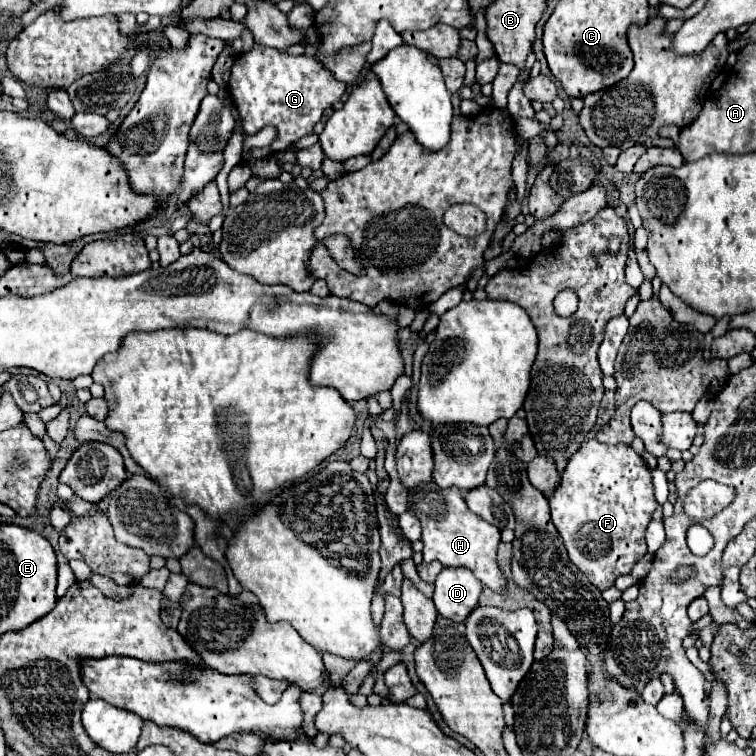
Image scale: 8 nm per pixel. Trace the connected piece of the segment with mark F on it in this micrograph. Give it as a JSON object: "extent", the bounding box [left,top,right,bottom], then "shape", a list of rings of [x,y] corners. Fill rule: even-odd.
{"extent":[550,439,656,591],"shape":[[[588,439],[570,457],[560,487],[550,501],[552,521],[564,539],[570,561],[600,591],[614,585],[616,577],[628,575],[636,561],[646,555],[646,527],[656,509],[652,475],[642,457],[630,445],[602,445]]]}

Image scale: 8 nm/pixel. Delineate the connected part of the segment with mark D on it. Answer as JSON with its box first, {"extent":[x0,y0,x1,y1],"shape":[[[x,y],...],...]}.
{"extent":[434,567,482,623],"shape":[[[444,567],[436,577],[434,605],[438,613],[450,621],[464,623],[466,615],[478,605],[478,597],[482,593],[482,583],[470,569]]]}

